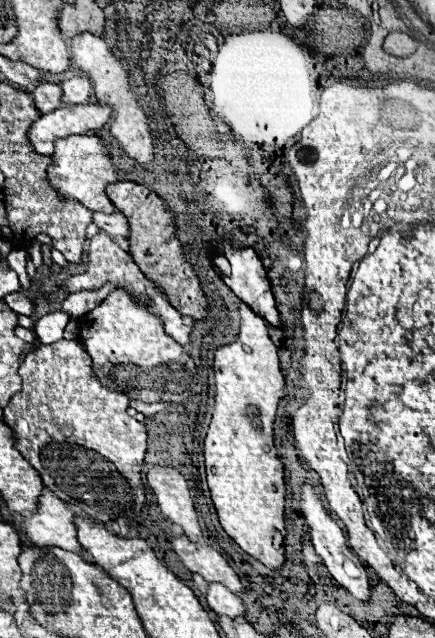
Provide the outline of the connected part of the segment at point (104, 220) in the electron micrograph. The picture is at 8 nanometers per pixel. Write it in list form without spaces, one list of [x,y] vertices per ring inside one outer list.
[[[116,211],[116,213],[112,213],[112,215],[94,213],[94,223],[96,223],[102,231],[106,231],[106,233],[110,233],[110,235],[122,235],[122,237],[128,237],[128,235],[130,235],[128,219],[126,219],[120,211]]]

